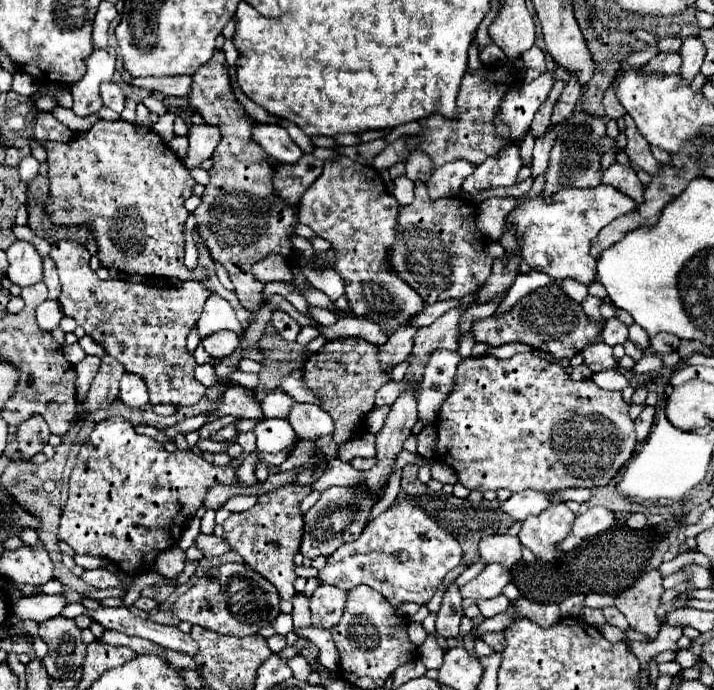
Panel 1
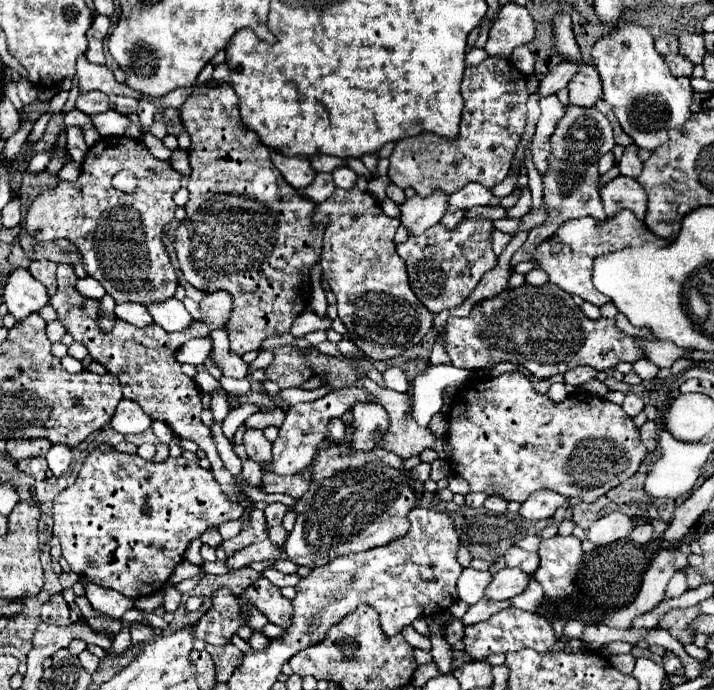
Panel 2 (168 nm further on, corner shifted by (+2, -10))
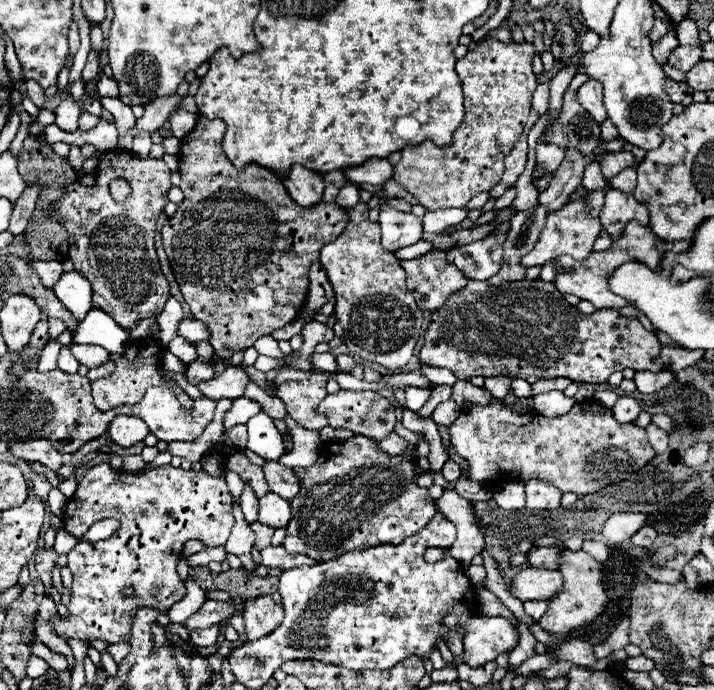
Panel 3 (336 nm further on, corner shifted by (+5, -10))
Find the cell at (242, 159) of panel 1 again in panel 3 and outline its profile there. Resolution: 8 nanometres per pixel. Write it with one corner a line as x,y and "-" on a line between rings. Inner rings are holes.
199,114
197,126
181,140
181,150
179,150
179,174
181,174
181,190
185,194
185,200
179,204
179,210
175,212
173,218
169,218
169,226
163,226
163,246
165,252
169,256
173,274
179,282
179,288
185,296
185,302
189,304
193,316
197,320
203,320
207,324
207,328
211,330
211,346
215,348
215,354
221,358
231,358
235,352
245,350
249,346
255,344
255,340
259,336
265,334
273,334
275,330
287,326
289,322
293,322
299,312
303,310
303,302
307,298
307,288
309,288
309,268
313,262
319,260
319,248
327,242
327,240
335,240
335,236
339,236
339,232
347,226
347,214
343,212
343,208
339,208
337,204
327,204
327,202
319,202
311,208
297,204
295,200
291,200
291,196
287,194
287,190
283,188
281,178
271,172
265,166
259,164
247,164
243,170
235,168
231,164
231,160
225,156
223,152
223,130
225,130
225,122
217,120
217,118
207,118
205,114

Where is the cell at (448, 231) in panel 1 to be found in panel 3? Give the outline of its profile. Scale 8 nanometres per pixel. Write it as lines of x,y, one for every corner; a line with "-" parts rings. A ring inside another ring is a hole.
435,248
413,260
401,260
401,268
407,272
407,288
413,294
415,302
419,304
421,310
429,310
429,312
443,308
445,302
453,294
463,290
469,282
469,278
459,268
455,268
453,264
447,262
447,250
441,250
441,248

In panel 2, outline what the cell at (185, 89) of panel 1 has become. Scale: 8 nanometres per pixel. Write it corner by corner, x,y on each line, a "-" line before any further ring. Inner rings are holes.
78,56
76,60
76,70
78,70
78,80
80,80
80,92
90,92
98,90
104,94
122,94
122,96
132,96
140,98
142,94
128,88
126,84
118,84
112,80
112,70
108,66
96,66
86,60
86,56

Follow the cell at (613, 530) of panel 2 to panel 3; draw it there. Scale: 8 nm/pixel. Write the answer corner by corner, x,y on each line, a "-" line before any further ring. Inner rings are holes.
617,512
609,516
609,520
603,526
603,536
611,544
619,544
629,540
641,526
645,524
645,514
637,512

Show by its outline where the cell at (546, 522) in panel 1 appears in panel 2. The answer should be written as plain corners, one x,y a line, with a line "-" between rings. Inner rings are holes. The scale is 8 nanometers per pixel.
554,536
540,544
540,566
534,580
542,584
546,598
568,600
576,592
576,572
582,564
584,550
574,536

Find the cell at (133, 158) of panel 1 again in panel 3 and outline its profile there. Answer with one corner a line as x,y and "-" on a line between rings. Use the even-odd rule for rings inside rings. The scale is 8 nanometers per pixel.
111,150
99,158
95,170
95,186
83,186
81,182
73,182
65,188
63,196
51,202
47,212
55,214
59,224
69,232
69,258
75,264
75,270
83,274
93,286
93,306
105,310
121,328
133,328
135,320
157,316
165,308
165,302
171,298
169,282
159,268
159,258
155,252
155,226
157,218
167,206
167,192
171,188
171,170
163,162
163,158
139,158
127,150
-
113,178
125,178
131,184
131,196
125,204
117,204
109,196
109,182

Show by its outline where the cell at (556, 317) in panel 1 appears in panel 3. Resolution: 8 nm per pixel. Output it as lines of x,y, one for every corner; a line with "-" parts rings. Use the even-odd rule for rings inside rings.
539,278
507,282
501,286
469,280
463,292
457,292
447,300
447,308
431,314
427,332
419,360
423,364
449,368
457,380
471,380
473,376
511,376
533,384
543,378
565,376
573,382
597,384
625,368
637,372
663,370
663,362
659,360
661,344
655,332
645,330
637,318
625,318
617,310
597,310
591,316
585,316
563,298
553,282
543,282

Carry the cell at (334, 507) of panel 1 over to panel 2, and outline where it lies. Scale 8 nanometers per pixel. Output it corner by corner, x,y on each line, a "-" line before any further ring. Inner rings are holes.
372,462
362,468
342,470
320,484
312,482
296,502
296,522
284,550
294,564
316,568
350,552
386,546
386,542
408,532
406,516
416,508
416,502
418,496
410,488
410,478
396,468

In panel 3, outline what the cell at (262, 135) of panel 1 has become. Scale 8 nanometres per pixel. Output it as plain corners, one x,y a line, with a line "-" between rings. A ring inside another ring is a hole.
293,164
287,172
287,176
281,176
289,196
303,206
311,206
321,202
323,194
323,178
319,172
309,170
305,166

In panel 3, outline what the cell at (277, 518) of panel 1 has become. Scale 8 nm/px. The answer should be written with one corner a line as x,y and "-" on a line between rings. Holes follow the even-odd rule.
269,594
249,598
243,610
247,640
259,640
271,634
283,622
283,606
275,604

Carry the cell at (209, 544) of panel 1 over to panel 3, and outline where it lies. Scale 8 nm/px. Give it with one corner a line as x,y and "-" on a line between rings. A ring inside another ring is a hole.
267,546
261,550
261,564
269,568
281,568
289,570
293,566
303,566
303,564
315,564
309,556
303,554
287,554
283,546

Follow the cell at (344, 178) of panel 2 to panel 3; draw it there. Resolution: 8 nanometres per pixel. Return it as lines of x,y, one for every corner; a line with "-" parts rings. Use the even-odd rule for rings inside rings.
345,182
345,186
339,190
335,202
341,208
353,208
359,202
359,188
353,182

